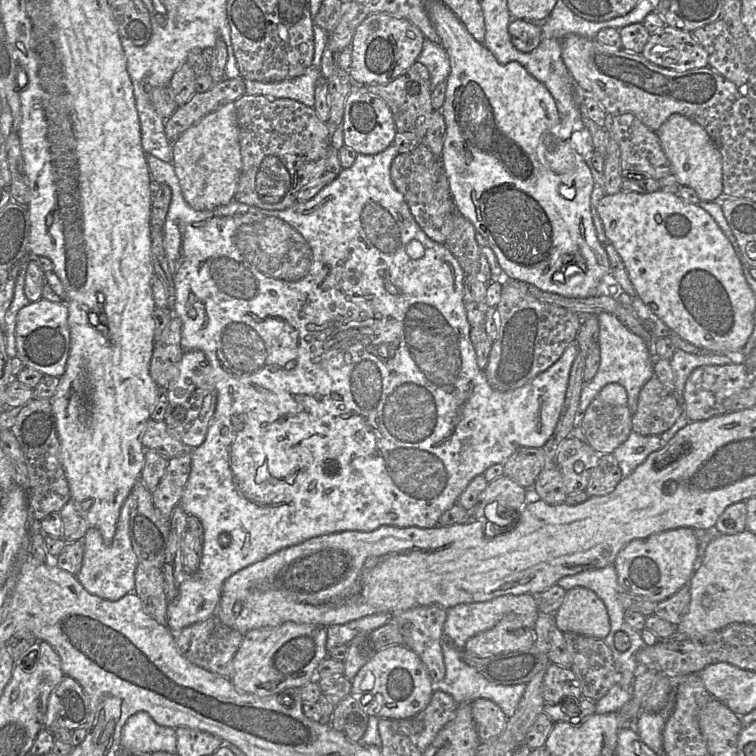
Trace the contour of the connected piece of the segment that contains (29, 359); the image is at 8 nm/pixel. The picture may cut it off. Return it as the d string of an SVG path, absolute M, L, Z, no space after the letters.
M42 298L21 308L16 316L15 342L16 357L25 367L32 368L44 376L62 376L70 353L68 306Z

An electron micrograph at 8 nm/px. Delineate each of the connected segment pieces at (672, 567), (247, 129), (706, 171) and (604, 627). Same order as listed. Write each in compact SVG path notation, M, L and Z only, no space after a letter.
M680 527L634 539L625 545L614 561L621 591L661 602L689 583L700 560L700 546L691 527Z
M244 94L234 104L242 157L234 199L264 210L289 208L297 202L299 191L323 174L331 127L321 121L313 107L293 99Z
M674 113L655 132L678 183L692 188L701 201L717 199L723 190L722 159L705 129L695 121Z
M574 587L566 591L563 603L554 614L562 632L572 632L605 639L610 632L610 619L603 601L590 589Z

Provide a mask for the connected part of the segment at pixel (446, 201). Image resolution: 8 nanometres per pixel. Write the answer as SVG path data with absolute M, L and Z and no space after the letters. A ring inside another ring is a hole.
M421 142L412 151L398 154L393 159L390 175L393 184L404 196L413 217L425 234L433 241L444 244L453 229L456 205L441 156L435 155Z

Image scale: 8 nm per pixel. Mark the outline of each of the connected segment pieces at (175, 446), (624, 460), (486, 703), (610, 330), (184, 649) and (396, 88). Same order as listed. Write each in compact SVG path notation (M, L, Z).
M152 419L147 422L142 436L142 444L144 449L154 450L168 460L191 451L169 434L164 421Z
M631 432L625 442L613 451L623 477L630 475L647 457L666 443L659 435L640 435Z
M485 698L470 702L474 725L481 743L500 735L507 723L507 717L493 701Z
M603 312L596 317L599 323L599 368L594 378L583 385L579 401L579 416L586 411L599 391L610 383L617 383L624 387L627 393L626 405L632 415L637 409L638 397L642 387L654 376L653 358L641 338L630 332L614 315Z
M217 616L192 624L174 634L176 646L180 654L192 664L225 678L233 672L233 657L237 652L243 635L235 629L224 625Z
M416 61L409 69L392 82L378 85L365 85L369 93L381 98L391 109L397 132L411 132L424 140L431 125L434 113L431 95L434 87L431 84L427 67Z

